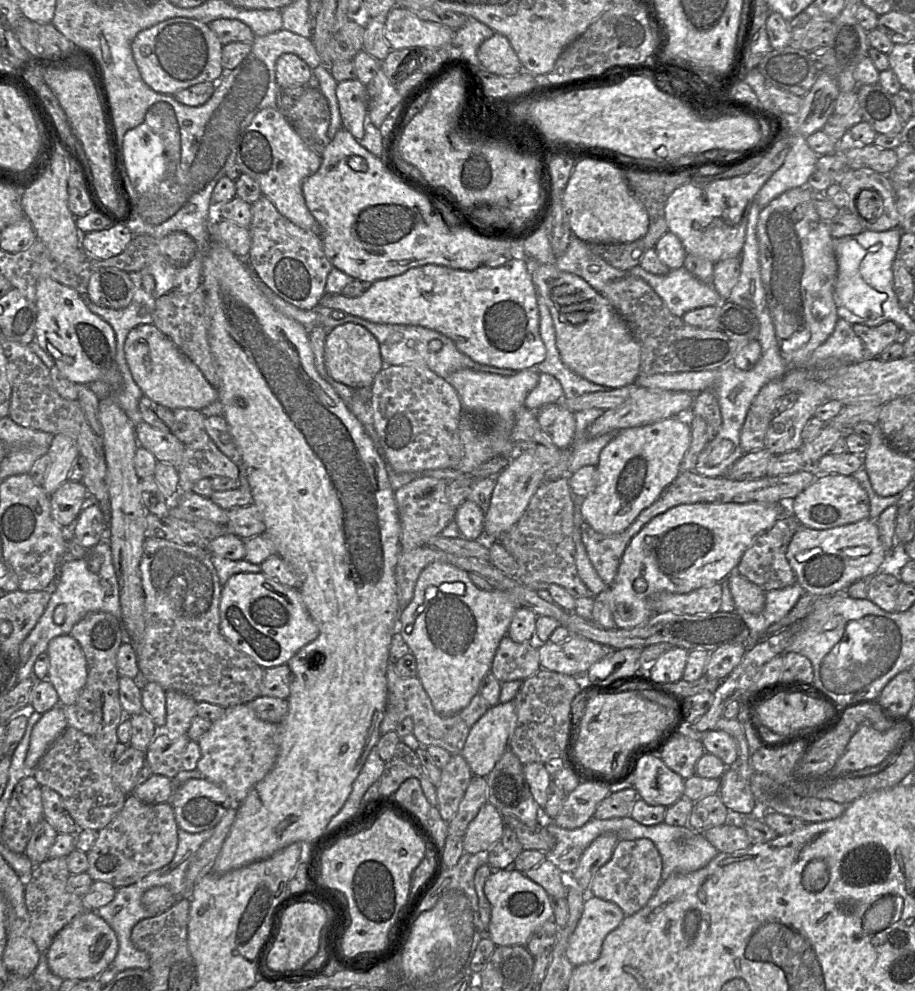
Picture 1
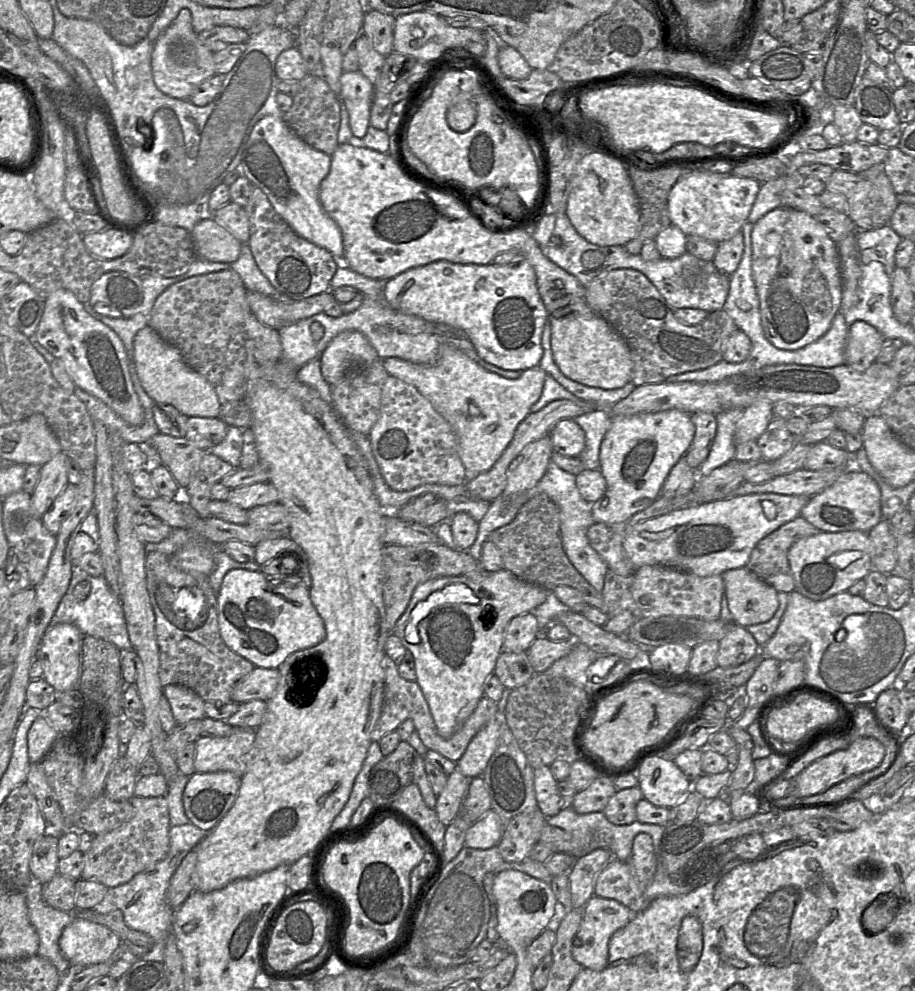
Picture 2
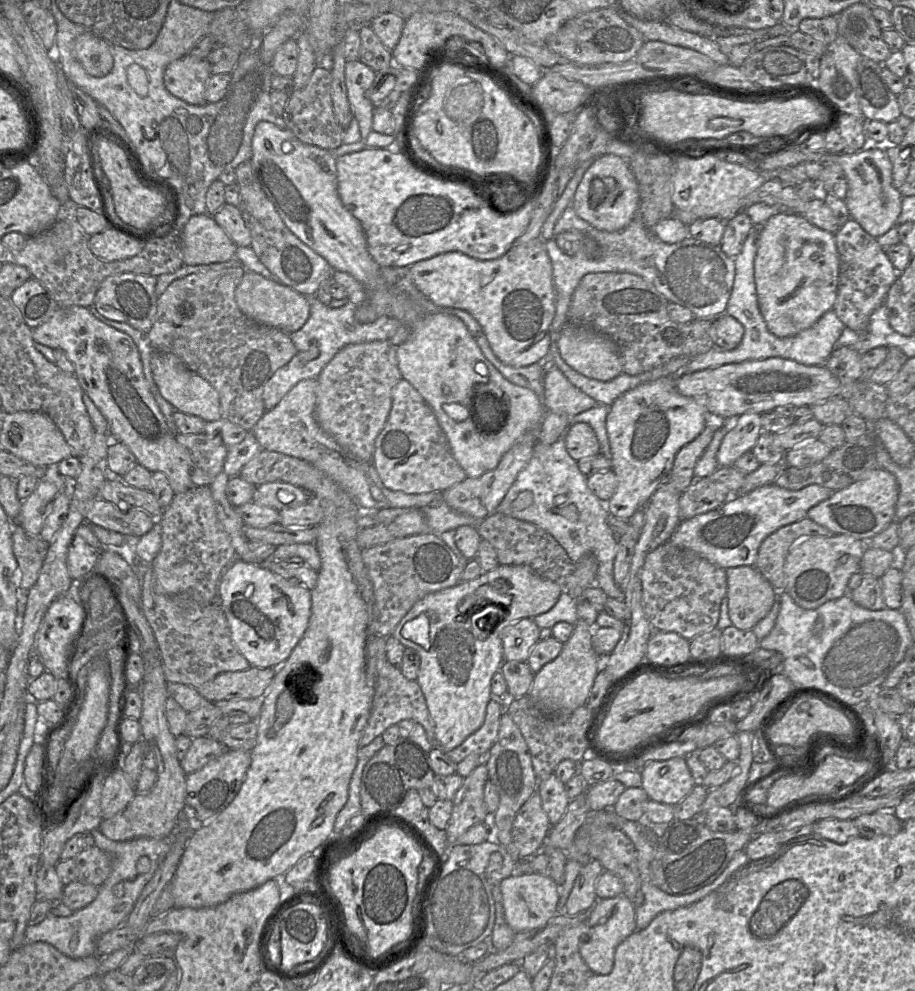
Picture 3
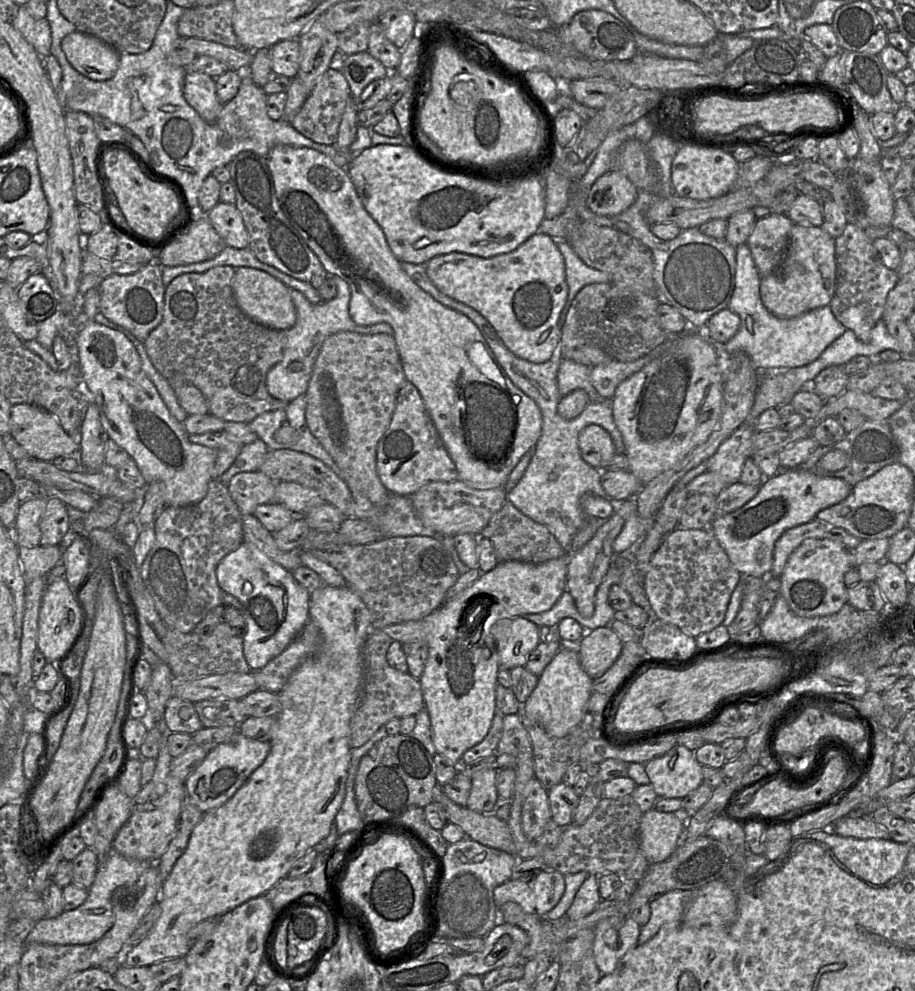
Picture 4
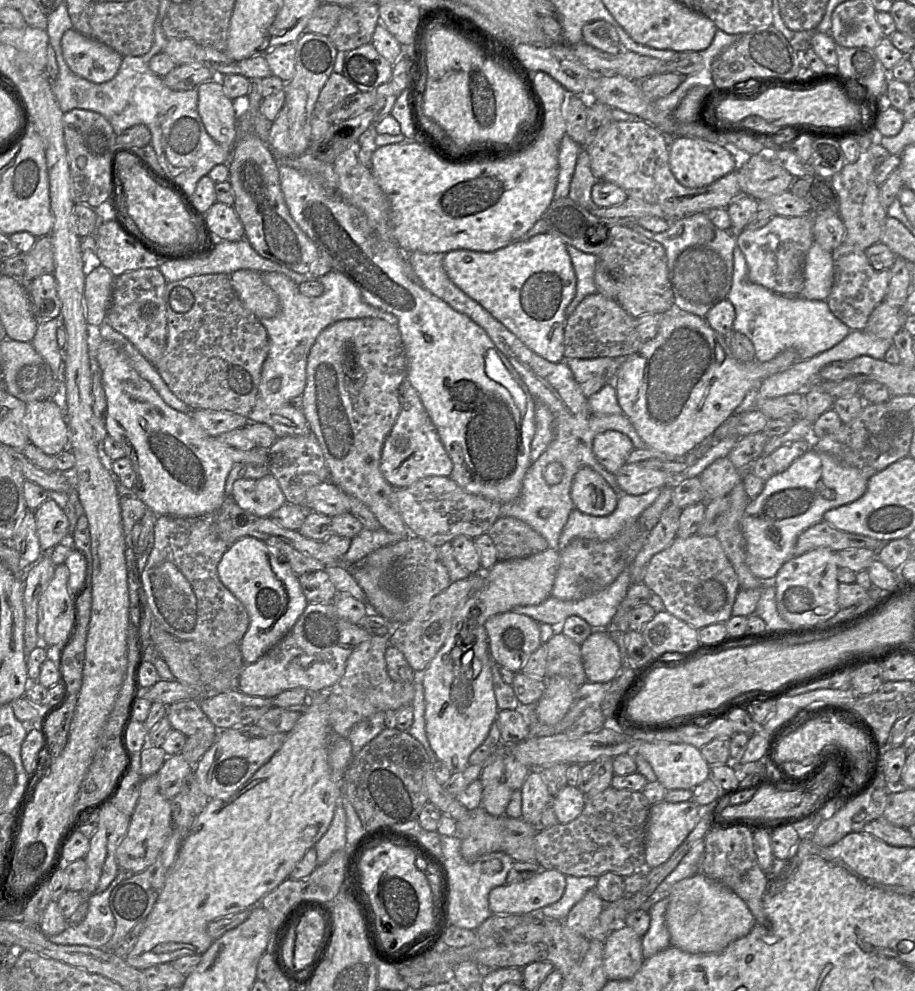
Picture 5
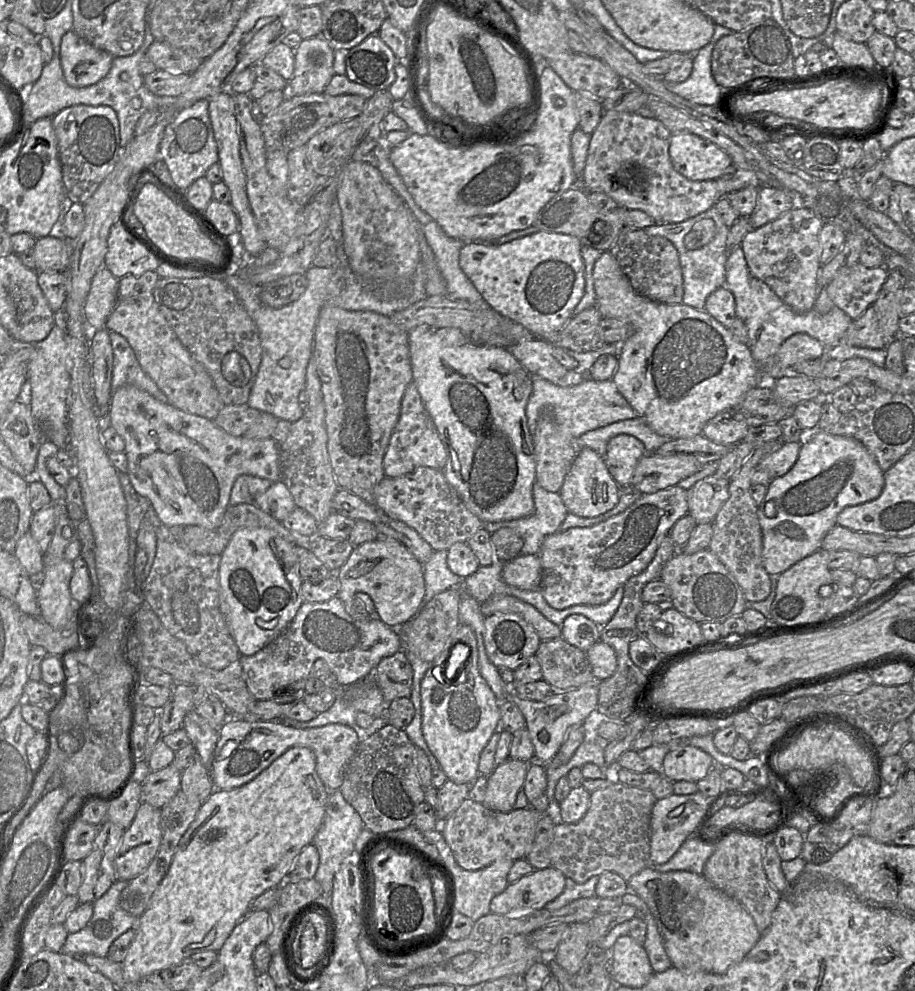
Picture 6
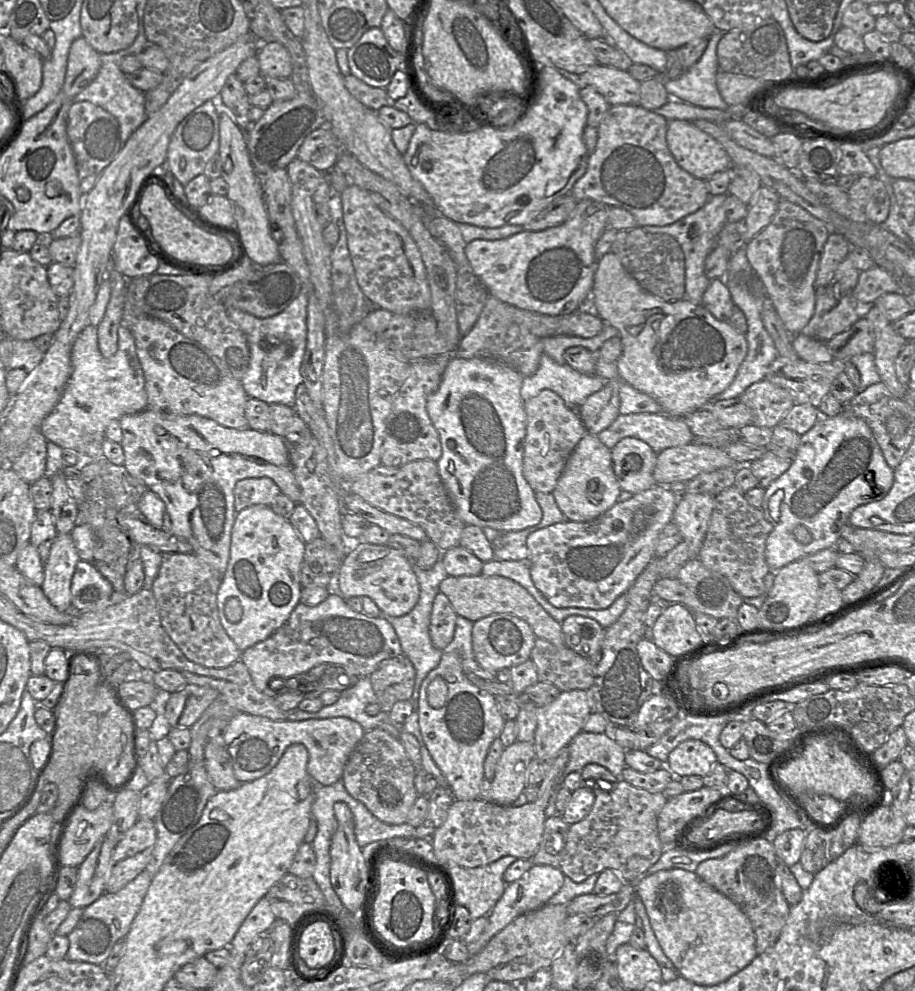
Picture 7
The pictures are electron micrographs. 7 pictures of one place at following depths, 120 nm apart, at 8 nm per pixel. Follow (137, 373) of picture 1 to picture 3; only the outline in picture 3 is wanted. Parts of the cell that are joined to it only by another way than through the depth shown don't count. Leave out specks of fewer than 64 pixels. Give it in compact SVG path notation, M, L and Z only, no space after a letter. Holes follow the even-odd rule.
M153 351L151 370L161 396L175 410L200 417L205 422L222 418L217 391L201 376L190 371L179 357L172 353Z

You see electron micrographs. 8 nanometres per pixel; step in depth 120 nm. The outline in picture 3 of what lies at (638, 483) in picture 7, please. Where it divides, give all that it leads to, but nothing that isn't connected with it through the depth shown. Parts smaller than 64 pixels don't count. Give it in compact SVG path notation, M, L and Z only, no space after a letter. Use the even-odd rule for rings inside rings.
M584 422L568 426L564 441L567 452L576 461L599 454L600 447L592 427Z

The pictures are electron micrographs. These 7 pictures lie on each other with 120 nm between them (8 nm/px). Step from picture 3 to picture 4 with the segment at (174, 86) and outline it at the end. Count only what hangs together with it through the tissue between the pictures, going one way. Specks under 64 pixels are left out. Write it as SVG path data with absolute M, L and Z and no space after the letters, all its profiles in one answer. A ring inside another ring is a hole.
M188 72L184 77L183 96L200 117L214 123L223 105L216 94L215 78L202 72Z

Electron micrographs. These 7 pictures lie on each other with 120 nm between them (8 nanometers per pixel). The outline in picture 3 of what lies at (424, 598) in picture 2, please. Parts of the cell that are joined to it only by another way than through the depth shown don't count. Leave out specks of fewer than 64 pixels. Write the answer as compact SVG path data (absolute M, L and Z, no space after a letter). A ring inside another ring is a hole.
M498 565L491 571L482 571L473 580L459 581L453 587L427 594L417 601L397 624L390 636L403 646L415 650L420 656L416 682L422 690L433 721L436 745L444 752L459 746L484 723L487 704L492 698L491 679L505 661L500 638L502 629L522 618L533 618L549 611L562 592L562 587L557 583L538 576L527 566ZM489 606L502 608L492 612L497 623L480 627L479 621Z

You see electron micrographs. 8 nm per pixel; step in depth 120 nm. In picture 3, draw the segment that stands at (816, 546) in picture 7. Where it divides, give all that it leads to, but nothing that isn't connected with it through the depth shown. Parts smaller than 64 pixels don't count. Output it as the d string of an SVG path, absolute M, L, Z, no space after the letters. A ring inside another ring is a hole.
M774 483L766 484L746 494L732 495L720 507L712 511L696 515L687 520L681 520L669 541L676 546L694 551L710 563L723 569L739 566L755 566L759 547L765 538L783 526L806 518L810 508L828 499L834 492L818 484L811 484L797 491L781 488ZM741 548L748 550L746 557L741 556Z

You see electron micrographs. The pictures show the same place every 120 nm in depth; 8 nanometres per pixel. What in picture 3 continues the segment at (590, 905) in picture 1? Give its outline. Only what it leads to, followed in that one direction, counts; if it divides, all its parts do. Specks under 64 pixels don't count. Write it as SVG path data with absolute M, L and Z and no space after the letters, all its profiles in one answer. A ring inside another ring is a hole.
M625 893L598 899L587 913L587 924L588 933L580 939L580 955L594 974L607 975L614 967L616 947L636 930L635 907Z

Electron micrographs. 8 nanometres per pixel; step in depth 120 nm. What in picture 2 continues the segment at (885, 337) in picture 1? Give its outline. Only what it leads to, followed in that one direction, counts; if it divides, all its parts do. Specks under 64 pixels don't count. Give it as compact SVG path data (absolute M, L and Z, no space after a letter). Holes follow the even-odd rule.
M855 321L850 327L844 350L845 363L856 371L866 370L888 341L872 325Z

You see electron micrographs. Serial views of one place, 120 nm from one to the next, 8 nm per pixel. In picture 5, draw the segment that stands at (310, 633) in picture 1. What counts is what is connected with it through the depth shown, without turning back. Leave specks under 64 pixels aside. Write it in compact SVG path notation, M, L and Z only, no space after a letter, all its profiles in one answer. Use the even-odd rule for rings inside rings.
M246 536L243 538L240 538L236 540L233 544L230 545L228 550L224 553L222 556L220 562L217 566L217 573L219 576L220 581L222 584L237 598L241 601L241 603L244 605L248 616L249 616L249 627L244 634L241 642L239 643L240 651L243 656L243 659L245 663L254 663L256 662L261 656L263 656L270 648L272 648L274 645L276 645L295 625L299 617L302 615L303 611L305 610L308 601L302 591L302 588L300 586L299 582L299 576L296 575L289 563L280 561L276 556L273 555L273 553L269 550L266 543L262 540L259 540L257 538L254 538L252 536Z

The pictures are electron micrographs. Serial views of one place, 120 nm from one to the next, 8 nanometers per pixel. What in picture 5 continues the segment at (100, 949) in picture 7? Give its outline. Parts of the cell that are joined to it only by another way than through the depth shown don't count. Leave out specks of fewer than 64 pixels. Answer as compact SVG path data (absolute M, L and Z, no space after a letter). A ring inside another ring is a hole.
M120 869L104 891L85 897L88 903L88 911L81 923L69 924L63 932L47 936L48 939L59 945L105 947L115 930L115 919L109 906L110 894L121 881L133 874L135 873L128 873Z

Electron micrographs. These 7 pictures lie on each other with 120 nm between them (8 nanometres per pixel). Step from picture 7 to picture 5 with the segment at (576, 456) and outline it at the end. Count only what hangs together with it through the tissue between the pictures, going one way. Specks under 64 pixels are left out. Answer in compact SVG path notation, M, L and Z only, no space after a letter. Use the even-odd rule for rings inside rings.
M584 467L575 474L571 498L578 511L592 516L610 515L618 502L611 486L590 467Z

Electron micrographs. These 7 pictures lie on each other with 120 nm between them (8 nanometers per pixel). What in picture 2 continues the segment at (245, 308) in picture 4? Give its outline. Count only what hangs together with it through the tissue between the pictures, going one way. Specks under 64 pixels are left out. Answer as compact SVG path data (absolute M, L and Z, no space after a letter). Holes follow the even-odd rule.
M254 291L246 292L246 300L254 317L261 324L280 330L309 318L338 303L330 291L305 298L281 302Z

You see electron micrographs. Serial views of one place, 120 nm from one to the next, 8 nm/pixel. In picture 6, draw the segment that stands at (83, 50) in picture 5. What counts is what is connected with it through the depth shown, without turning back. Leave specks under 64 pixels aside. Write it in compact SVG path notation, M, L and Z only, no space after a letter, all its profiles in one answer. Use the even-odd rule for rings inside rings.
M72 29L62 37L60 58L67 84L86 87L96 84L108 74L114 57L87 42Z

